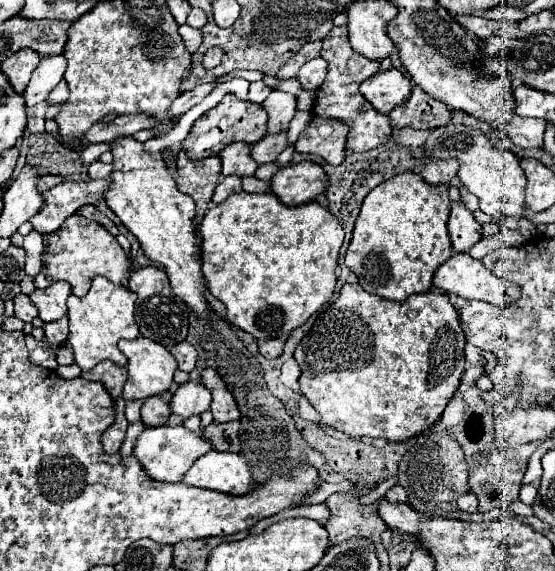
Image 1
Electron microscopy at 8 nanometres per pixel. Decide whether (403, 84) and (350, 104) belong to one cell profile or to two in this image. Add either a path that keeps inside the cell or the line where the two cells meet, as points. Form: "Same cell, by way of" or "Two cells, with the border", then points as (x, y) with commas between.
Two cells, with the border (378, 72), (362, 81), (359, 90), (364, 99), (369, 101), (380, 113), (389, 114)

